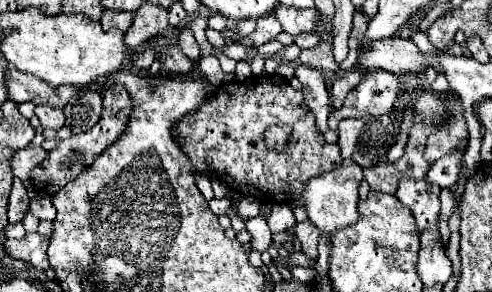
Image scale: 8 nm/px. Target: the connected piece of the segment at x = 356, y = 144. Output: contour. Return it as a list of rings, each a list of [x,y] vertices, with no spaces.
[[[363,116],[339,122],[339,148],[343,158],[351,158],[359,166],[373,166],[395,144],[395,124],[385,116]]]

